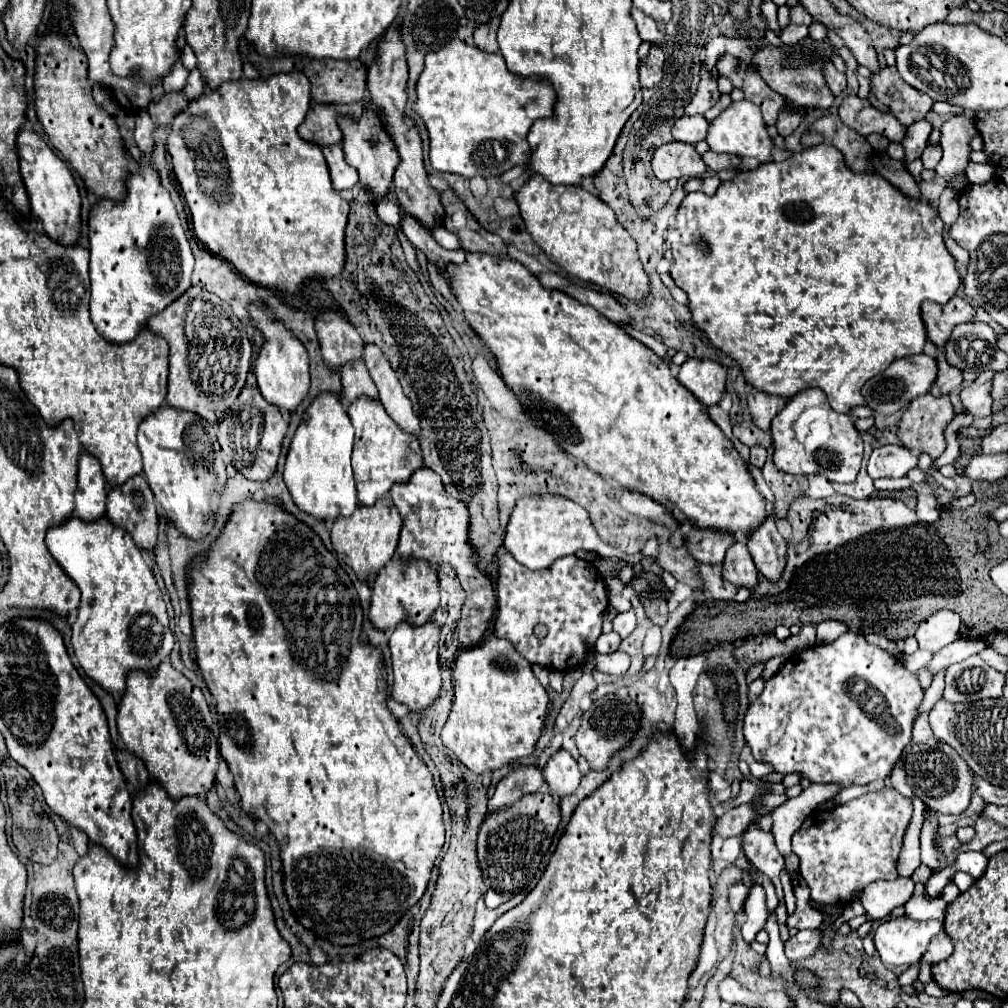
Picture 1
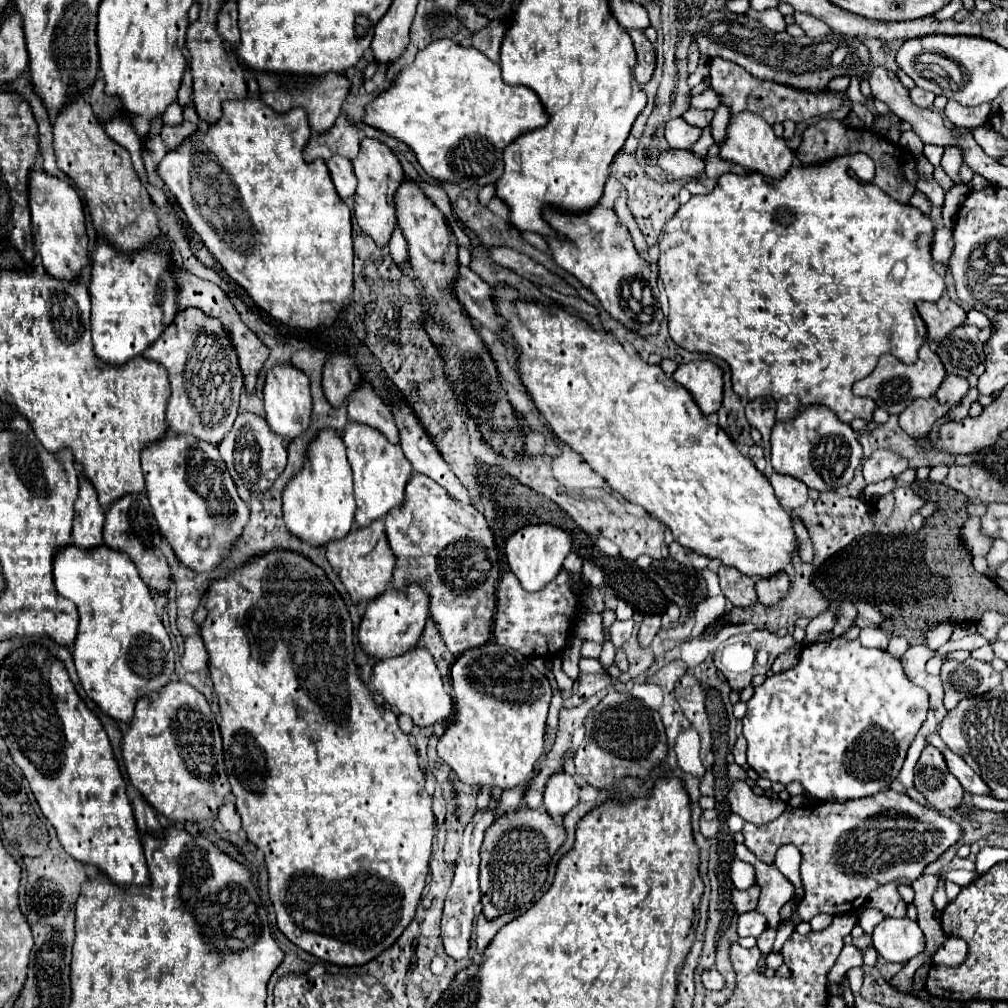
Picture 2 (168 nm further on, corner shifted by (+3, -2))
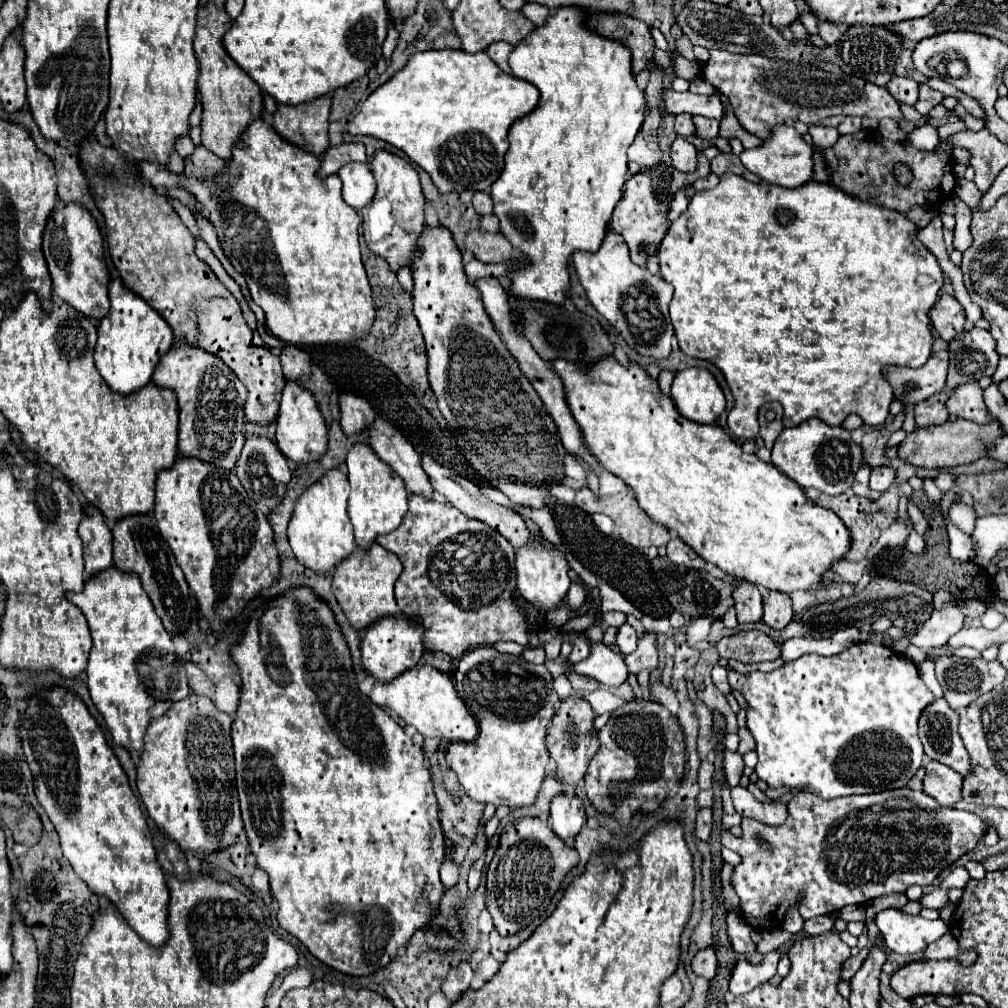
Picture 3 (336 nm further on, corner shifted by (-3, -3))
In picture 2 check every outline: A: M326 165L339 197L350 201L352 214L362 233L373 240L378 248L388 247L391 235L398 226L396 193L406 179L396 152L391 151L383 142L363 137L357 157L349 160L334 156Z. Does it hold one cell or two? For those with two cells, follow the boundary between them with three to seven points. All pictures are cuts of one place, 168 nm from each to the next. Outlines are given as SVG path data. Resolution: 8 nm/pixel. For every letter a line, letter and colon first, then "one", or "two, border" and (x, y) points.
A: two, border (352, 160), (352, 169), (356, 176), (357, 184), (350, 201)

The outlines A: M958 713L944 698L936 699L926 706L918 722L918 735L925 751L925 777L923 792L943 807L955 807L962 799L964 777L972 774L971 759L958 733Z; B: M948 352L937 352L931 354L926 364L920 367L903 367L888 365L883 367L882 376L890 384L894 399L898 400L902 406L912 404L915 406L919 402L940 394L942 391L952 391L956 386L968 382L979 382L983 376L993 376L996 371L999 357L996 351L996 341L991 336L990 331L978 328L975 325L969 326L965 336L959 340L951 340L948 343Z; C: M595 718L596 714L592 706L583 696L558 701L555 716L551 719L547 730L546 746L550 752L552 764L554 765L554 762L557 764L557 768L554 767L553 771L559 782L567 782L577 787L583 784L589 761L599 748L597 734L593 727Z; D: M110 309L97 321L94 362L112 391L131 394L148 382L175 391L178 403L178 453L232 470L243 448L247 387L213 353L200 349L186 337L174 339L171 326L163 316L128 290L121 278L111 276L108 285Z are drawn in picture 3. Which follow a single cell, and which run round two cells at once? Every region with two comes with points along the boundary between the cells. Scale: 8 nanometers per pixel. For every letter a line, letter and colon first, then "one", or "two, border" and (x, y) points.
A: two, border (927, 760), (935, 759), (940, 761), (963, 777)
B: two, border (947, 352), (949, 364), (945, 379), (946, 389)
C: one
D: two, border (174, 339), (155, 365), (151, 375), (152, 381)

